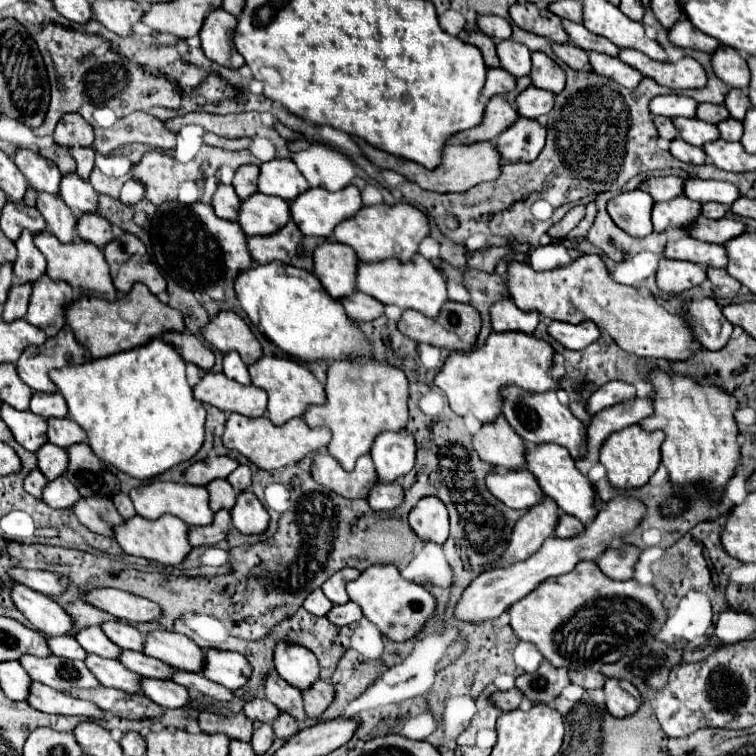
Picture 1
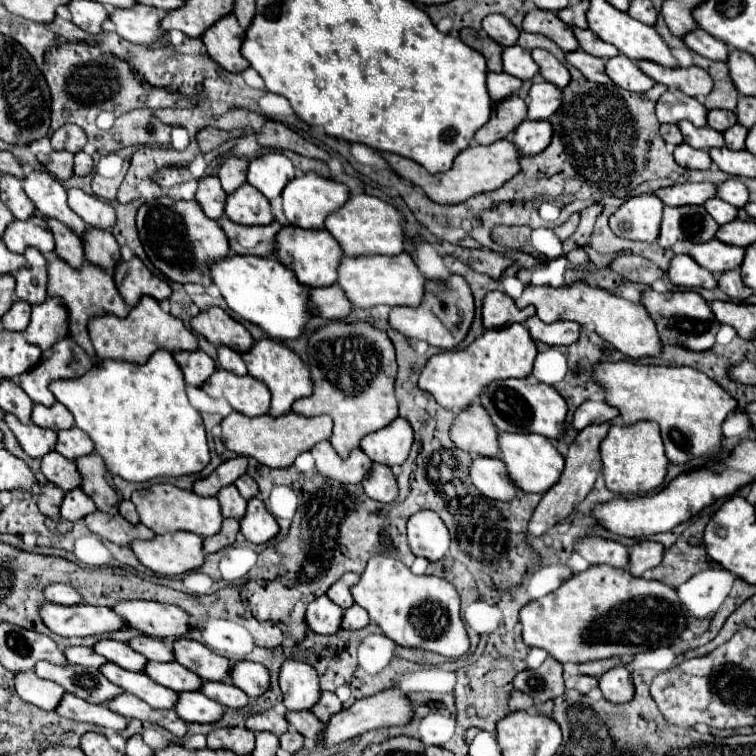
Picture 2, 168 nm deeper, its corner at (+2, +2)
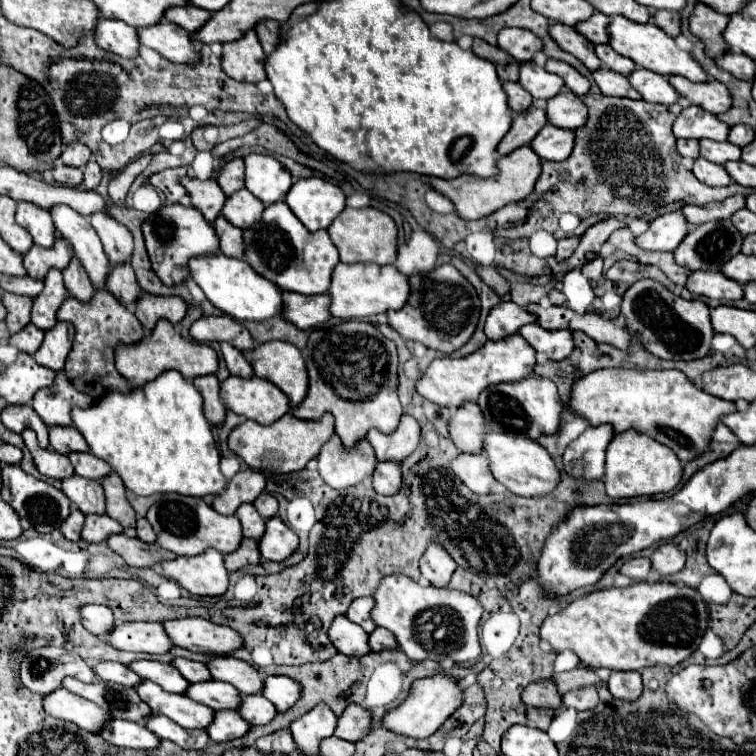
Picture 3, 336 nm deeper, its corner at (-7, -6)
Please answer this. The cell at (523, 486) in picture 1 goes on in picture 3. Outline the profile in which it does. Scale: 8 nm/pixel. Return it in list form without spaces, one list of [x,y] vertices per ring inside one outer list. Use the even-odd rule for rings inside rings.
[[[458,455],[452,461],[452,469],[476,495],[492,493],[494,477],[484,455]]]

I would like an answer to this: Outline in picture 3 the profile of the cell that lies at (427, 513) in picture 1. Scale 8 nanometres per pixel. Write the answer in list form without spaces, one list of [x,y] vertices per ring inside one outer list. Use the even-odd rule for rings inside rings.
[[[432,541],[420,559],[422,575],[436,587],[448,587],[448,581],[454,569],[456,569],[456,563],[446,551],[446,547],[438,541]]]

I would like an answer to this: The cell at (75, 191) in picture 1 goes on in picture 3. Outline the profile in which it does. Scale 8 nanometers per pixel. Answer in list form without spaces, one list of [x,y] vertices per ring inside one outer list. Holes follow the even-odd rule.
[[[92,213],[88,219],[90,219],[90,225],[96,229],[96,233],[100,235],[104,253],[108,255],[110,263],[120,265],[120,263],[130,261],[132,233],[106,213]]]

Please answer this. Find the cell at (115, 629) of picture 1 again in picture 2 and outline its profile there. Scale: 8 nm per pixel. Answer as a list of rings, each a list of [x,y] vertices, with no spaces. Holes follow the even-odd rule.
[[[135,637],[131,643],[131,649],[143,653],[149,661],[173,661],[173,649],[161,641],[161,639],[151,639],[151,637]]]

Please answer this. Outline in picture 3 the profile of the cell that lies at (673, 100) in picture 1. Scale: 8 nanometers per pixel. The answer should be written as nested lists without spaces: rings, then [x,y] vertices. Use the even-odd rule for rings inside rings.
[[[690,105],[682,109],[678,119],[674,121],[674,135],[684,139],[712,139],[712,141],[726,141],[728,137],[728,125],[722,123],[716,115]]]

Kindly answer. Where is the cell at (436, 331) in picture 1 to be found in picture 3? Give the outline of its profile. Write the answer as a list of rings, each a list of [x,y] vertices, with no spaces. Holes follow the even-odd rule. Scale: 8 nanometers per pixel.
[[[442,265],[432,273],[412,275],[410,285],[412,293],[404,309],[388,311],[388,323],[392,329],[396,329],[404,339],[418,341],[428,349],[436,349],[444,355],[450,355],[466,345],[474,335],[480,317],[480,299],[476,289],[468,285],[468,279],[452,265]]]

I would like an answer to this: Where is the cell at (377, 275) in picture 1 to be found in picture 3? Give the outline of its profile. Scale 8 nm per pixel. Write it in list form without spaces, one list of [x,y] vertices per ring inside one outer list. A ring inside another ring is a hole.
[[[338,263],[332,273],[330,287],[330,313],[338,319],[360,319],[368,315],[386,313],[390,309],[402,309],[410,297],[410,281],[394,265],[376,265],[376,263]]]

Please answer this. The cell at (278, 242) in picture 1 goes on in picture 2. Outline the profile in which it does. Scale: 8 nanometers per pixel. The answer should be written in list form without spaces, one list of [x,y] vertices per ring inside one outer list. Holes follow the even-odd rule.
[[[225,215],[219,219],[221,229],[225,231],[229,239],[229,249],[235,255],[271,255],[275,247],[275,235],[281,229],[277,221],[265,227],[245,227],[245,225],[235,225],[231,219]]]

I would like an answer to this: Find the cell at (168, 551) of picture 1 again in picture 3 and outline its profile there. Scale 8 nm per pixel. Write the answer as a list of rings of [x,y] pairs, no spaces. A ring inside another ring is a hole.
[[[208,549],[192,557],[176,557],[160,563],[162,575],[176,581],[192,595],[222,595],[228,589],[228,571],[224,569],[222,555]]]

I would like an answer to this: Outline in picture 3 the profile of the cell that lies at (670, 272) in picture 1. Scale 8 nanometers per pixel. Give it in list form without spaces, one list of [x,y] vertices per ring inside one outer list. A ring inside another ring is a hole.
[[[692,271],[686,281],[686,289],[696,297],[710,297],[720,301],[742,299],[742,285],[724,277],[720,271]]]

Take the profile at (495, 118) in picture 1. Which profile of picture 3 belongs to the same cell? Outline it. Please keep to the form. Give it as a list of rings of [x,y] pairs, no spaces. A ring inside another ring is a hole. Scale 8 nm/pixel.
[[[530,107],[526,109],[526,113],[518,113],[512,119],[512,127],[510,131],[504,135],[504,139],[498,145],[498,155],[508,155],[514,149],[528,145],[532,141],[532,137],[536,137],[536,133],[546,125],[546,113],[544,109],[536,109]]]

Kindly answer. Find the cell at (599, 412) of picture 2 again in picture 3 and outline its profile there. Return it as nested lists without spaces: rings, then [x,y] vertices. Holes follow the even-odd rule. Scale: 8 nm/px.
[[[612,425],[584,429],[564,451],[566,473],[578,479],[600,479],[604,475],[604,453],[612,437]]]

